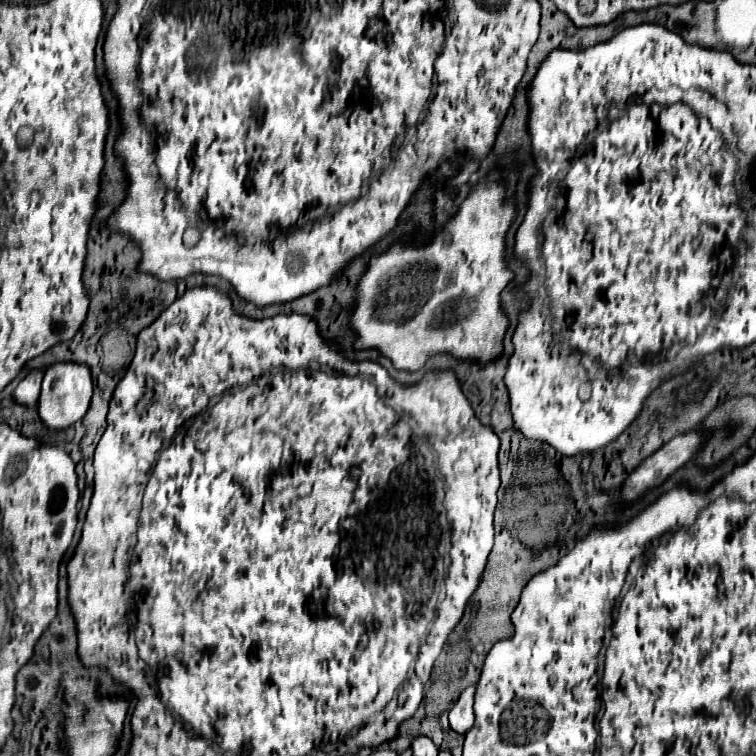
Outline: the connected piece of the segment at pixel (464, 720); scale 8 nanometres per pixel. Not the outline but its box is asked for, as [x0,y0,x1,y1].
[449,686,475,734]

